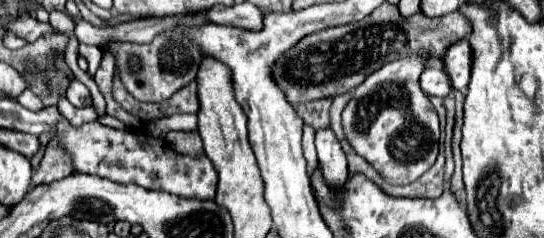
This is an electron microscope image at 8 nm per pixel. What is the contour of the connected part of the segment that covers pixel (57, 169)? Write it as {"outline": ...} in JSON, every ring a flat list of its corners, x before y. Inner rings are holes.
{"outline":[[52,140,46,148,42,162,40,162,40,170,36,170,32,176,32,182,34,184,48,184,48,182,66,178,72,172,74,172,74,168,72,168,70,156,64,152,64,148,58,146,56,140]]}

